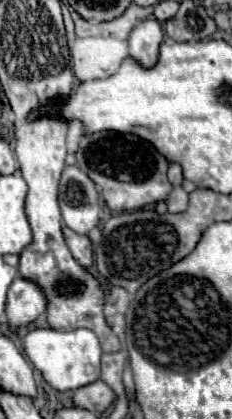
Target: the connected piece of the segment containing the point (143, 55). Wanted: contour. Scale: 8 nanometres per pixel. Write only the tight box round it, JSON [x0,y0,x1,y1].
[129,19,163,69]

